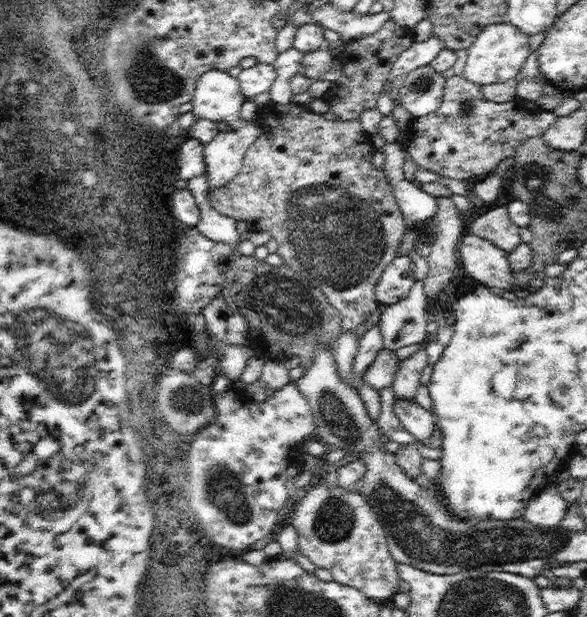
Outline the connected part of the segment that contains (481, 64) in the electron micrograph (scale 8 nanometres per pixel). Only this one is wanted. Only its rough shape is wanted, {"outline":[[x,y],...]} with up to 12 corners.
{"outline":[[508,22],[484,26],[466,50],[464,80],[516,78],[528,36]]}

